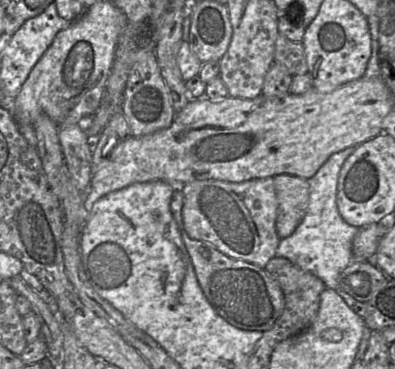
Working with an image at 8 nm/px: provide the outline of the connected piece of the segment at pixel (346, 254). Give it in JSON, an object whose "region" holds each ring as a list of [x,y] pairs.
{"region":[[[351,146],[339,152],[333,153],[319,168],[316,174],[308,179],[309,184],[309,203],[307,212],[297,226],[295,231],[288,237],[280,240],[275,256],[286,258],[304,271],[308,271],[320,278],[326,288],[333,290],[339,289],[339,278],[342,271],[352,262],[352,241],[359,228],[346,223],[341,217],[336,203],[338,177],[341,167],[349,155],[356,147]]]}

